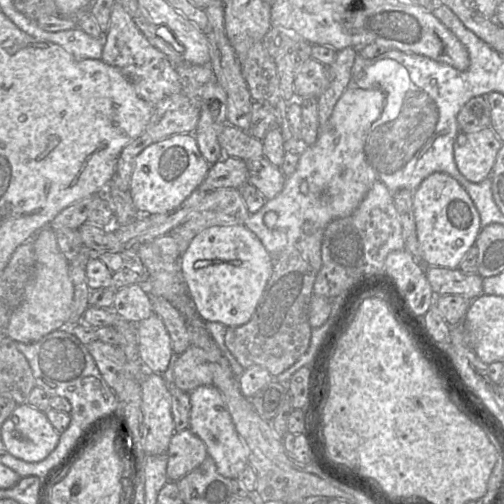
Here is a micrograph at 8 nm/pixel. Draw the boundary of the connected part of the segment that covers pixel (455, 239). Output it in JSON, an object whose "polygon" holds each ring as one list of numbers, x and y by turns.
{"polygon":[[435,172,412,192,419,261,427,266,457,269,482,228,479,213,466,190,451,176]]}

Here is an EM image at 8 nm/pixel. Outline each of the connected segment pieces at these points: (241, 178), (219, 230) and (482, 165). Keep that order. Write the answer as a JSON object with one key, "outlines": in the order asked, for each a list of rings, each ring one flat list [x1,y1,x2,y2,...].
{"outlines":[[[225,156,212,164,203,180,205,194,222,188,236,188,247,182,248,168,245,160]],[[244,225,213,226,198,233,179,257,187,292,205,322,241,326,253,315,273,271,273,261,259,238]],[[490,127,479,131,459,132,453,145,458,170,470,182,489,177,502,141]]]}

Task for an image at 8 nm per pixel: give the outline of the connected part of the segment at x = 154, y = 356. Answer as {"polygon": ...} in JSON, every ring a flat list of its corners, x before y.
{"polygon":[[153,314,135,323,139,360,145,367,157,374,167,372,177,355,171,346,171,339,163,321]]}

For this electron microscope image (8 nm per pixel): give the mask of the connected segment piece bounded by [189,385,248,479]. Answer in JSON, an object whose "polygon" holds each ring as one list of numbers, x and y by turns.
{"polygon":[[213,385,199,386,190,391,189,396,189,430,204,442,208,456,214,460,217,471,224,477,236,479,248,466,247,450,238,435,222,392]]}

